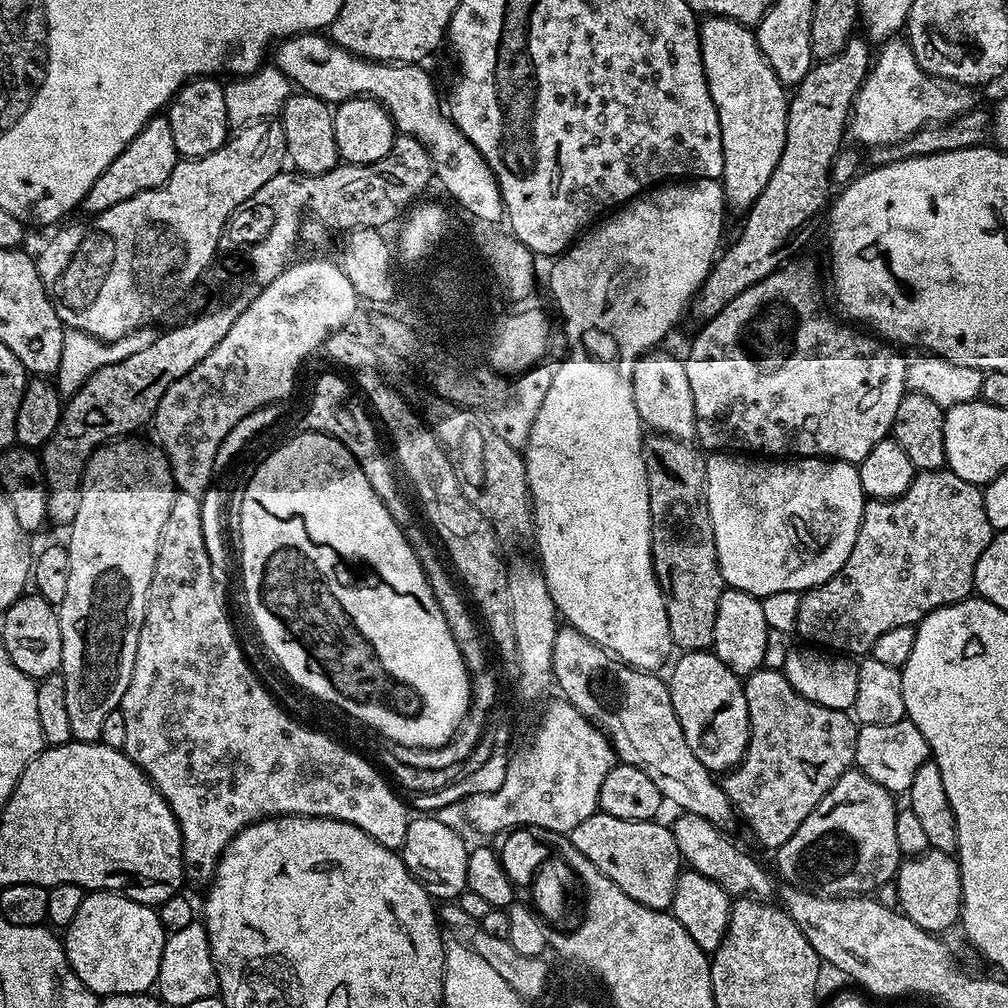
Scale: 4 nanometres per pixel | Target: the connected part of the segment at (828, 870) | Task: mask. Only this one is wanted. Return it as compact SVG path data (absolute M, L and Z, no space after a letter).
M859 770L844 772L824 795L822 802L818 802L818 806L810 810L810 818L806 818L806 822L802 822L802 826L794 830L794 838L775 849L777 870L785 876L784 880L789 885L811 886L828 898L875 893L895 877L902 863L898 837L894 831L898 804L892 800L895 800L893 793L878 786L878 782L866 778L866 774Z

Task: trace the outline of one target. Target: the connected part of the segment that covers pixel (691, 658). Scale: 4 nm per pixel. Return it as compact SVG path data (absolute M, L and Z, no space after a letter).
M712 650L685 652L679 658L666 683L674 714L678 714L682 734L686 734L686 746L712 773L727 773L743 760L748 745L748 711L741 677L731 672Z

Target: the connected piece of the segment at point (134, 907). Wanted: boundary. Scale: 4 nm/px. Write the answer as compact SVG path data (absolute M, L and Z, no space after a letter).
M99 890L89 891L85 895L78 914L74 914L74 922L70 922L70 926L62 932L64 954L68 958L71 975L76 976L100 998L149 991L158 978L158 966L162 962L165 939L166 933L159 911L155 907L134 902L119 892Z

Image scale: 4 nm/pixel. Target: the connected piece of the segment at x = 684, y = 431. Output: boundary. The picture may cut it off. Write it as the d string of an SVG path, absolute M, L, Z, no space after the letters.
M656 350L645 355L642 370L632 375L634 402L638 406L640 420L653 433L672 436L675 440L691 441L696 434L696 415L694 414L694 394L690 390L690 378L686 378L684 361L678 355Z

